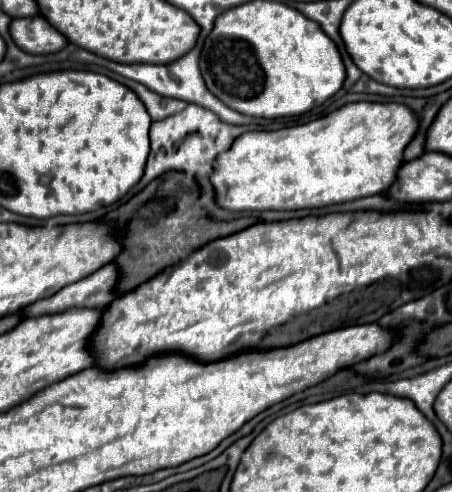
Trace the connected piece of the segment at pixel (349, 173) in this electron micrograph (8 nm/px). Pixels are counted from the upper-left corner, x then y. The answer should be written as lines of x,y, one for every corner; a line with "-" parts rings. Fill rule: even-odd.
358,101
340,107
338,111
296,127
278,131
250,131
236,139
236,143
216,159
212,185
216,189
216,201
224,209
232,211
264,211
264,209
306,209
324,207
344,201
354,201
368,195
386,191
396,171
404,163
404,149
414,139
420,127
420,119
414,111
400,103
372,103

